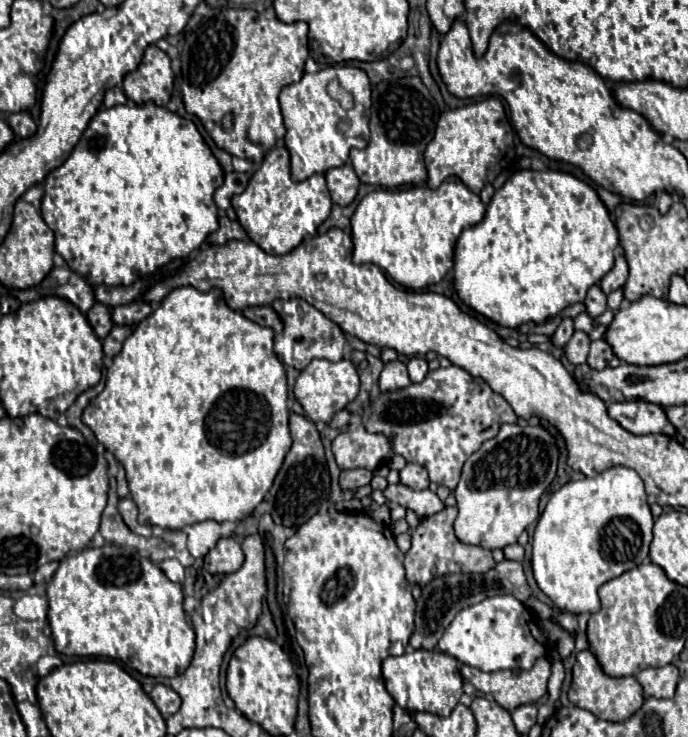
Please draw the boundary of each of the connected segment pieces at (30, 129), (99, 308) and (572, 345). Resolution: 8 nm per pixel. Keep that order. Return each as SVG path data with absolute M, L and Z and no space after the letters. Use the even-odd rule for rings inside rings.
M20 111L20 113L12 113L6 117L8 125L12 127L14 135L20 137L20 139L26 139L26 137L32 137L36 133L36 123L34 119L30 117L28 111Z
M94 303L94 307L86 313L92 329L96 331L96 335L100 339L104 339L108 335L108 331L112 329L112 315L110 315L110 307L104 307L102 303Z
M574 331L572 339L566 343L564 353L566 353L570 363L580 365L580 363L584 363L588 359L588 349L590 349L590 337L588 337L588 333Z

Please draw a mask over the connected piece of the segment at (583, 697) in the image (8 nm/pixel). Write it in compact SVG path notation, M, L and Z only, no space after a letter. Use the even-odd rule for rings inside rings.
M590 651L576 653L568 699L570 699L570 703L574 703L582 709L588 709L590 713L594 713L596 717L606 719L606 721L626 721L644 703L642 687L636 681L636 677L610 677L610 675L606 675Z

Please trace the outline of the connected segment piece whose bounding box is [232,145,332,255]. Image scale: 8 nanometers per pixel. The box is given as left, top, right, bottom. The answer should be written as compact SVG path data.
M284 145L270 149L260 169L248 181L248 187L232 197L232 207L248 237L270 255L284 255L300 245L306 235L316 235L316 229L326 221L332 209L330 193L322 173L316 173L300 183L290 177L290 155Z

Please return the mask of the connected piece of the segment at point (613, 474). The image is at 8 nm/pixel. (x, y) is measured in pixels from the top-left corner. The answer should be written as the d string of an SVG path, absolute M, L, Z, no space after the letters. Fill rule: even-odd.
M612 467L592 479L570 481L552 493L538 519L532 543L534 579L560 611L596 613L600 609L598 587L648 559L652 525L644 483L636 471Z

